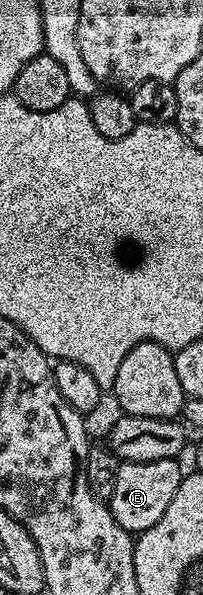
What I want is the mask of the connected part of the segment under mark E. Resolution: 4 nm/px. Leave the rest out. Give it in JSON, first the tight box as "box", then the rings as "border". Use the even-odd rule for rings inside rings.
{"box":[107,457,183,536],"border":[[[176,457],[151,460],[145,463],[122,461],[117,468],[115,488],[107,500],[113,518],[124,530],[136,536],[147,528],[159,524],[163,512],[171,505],[175,492],[179,492],[179,484],[183,477],[183,469]]]}

